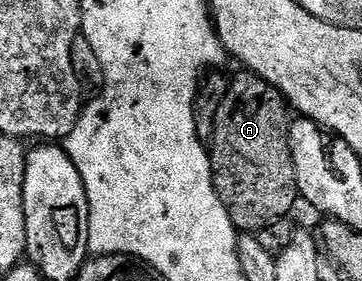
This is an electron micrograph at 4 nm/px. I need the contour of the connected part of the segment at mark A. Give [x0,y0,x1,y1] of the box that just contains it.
[210,73,298,232]

